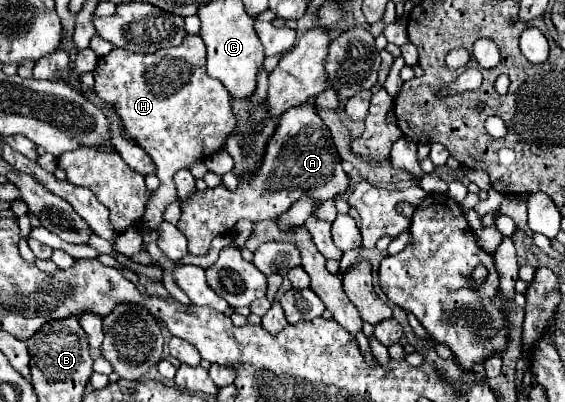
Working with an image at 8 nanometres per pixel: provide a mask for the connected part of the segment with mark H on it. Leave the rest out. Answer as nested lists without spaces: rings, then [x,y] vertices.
[[[188,35],[182,45],[160,49],[152,55],[112,49],[94,69],[96,95],[116,109],[128,135],[152,157],[156,175],[162,181],[148,199],[146,213],[142,217],[148,229],[158,229],[164,221],[162,215],[166,207],[176,201],[174,175],[180,169],[190,169],[196,161],[220,151],[226,135],[234,129],[236,119],[230,107],[230,93],[220,81],[208,77],[204,63],[204,41],[200,35]]]

